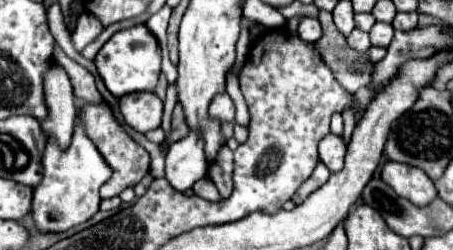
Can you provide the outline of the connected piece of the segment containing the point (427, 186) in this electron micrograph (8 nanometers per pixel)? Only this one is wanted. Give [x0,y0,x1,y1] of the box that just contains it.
[381,161,437,205]

